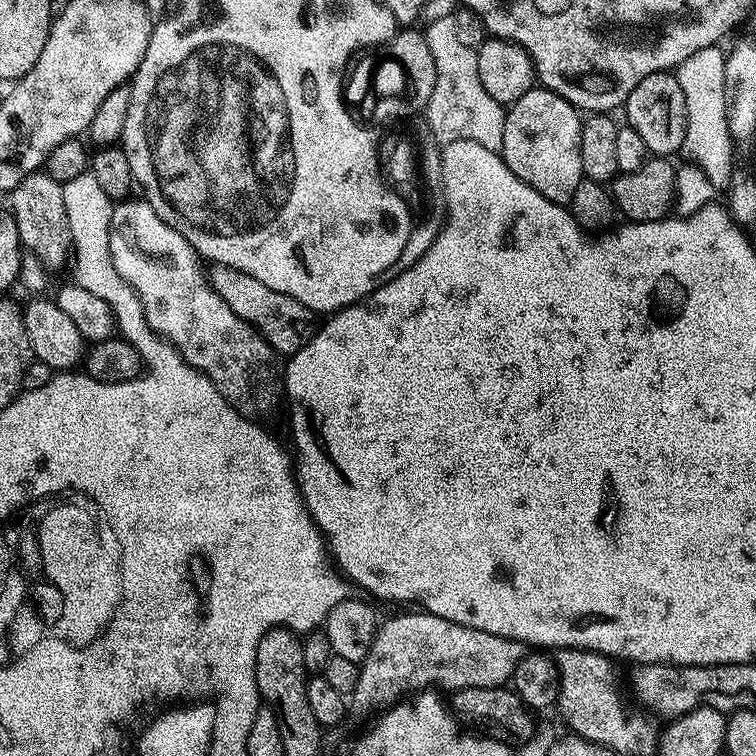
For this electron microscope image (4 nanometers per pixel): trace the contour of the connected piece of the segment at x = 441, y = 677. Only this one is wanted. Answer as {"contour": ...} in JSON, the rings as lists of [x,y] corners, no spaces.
{"contour":[[[423,610],[401,612],[404,612],[401,616],[392,616],[381,623],[370,654],[366,654],[360,665],[358,686],[350,700],[364,712],[375,713],[405,694],[415,694],[433,686],[440,690],[457,690],[507,685],[512,678],[512,668],[518,666],[526,654],[526,646],[520,640],[474,630]]]}

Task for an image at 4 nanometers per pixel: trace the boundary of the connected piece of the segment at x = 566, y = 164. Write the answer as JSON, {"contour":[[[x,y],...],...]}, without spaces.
{"contour":[[[533,86],[507,109],[500,152],[514,170],[538,194],[561,206],[571,205],[578,182],[585,180],[580,149],[581,113],[566,98],[543,86]]]}

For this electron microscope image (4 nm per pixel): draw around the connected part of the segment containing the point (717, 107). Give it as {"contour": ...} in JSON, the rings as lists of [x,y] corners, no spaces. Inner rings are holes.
{"contour":[[[716,46],[698,50],[698,54],[690,54],[690,58],[686,58],[686,62],[682,62],[674,72],[686,98],[688,115],[683,155],[689,156],[687,159],[700,168],[716,190],[727,189],[728,183],[732,180],[734,167],[732,161],[734,141],[728,132],[728,110],[724,102],[725,53],[719,52],[720,50]]]}

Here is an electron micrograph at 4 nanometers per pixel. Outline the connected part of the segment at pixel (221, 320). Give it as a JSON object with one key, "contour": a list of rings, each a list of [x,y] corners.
{"contour":[[[125,198],[112,209],[112,221],[110,222],[110,258],[114,262],[114,270],[130,282],[132,289],[138,294],[142,302],[142,310],[146,314],[146,322],[163,336],[169,344],[173,344],[180,351],[180,356],[199,372],[205,372],[214,382],[214,386],[242,413],[249,418],[261,418],[267,412],[276,408],[276,403],[282,400],[282,376],[276,372],[277,353],[267,342],[256,335],[244,320],[240,320],[226,302],[212,289],[208,282],[201,257],[196,251],[158,214],[149,206],[148,201],[143,198]]]}

